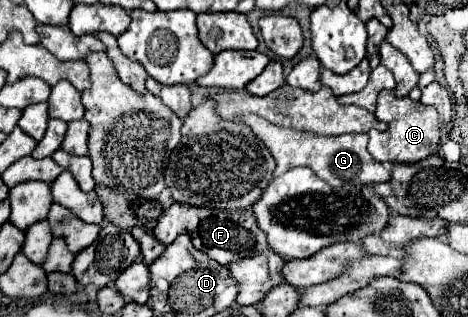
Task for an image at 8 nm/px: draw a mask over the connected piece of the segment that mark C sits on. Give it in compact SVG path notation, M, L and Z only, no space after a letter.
M380 91L374 115L378 121L388 123L388 129L384 133L368 133L368 151L376 161L412 165L436 151L440 139L440 117L434 107L426 107L420 101L412 101L410 97L396 97L394 91Z

